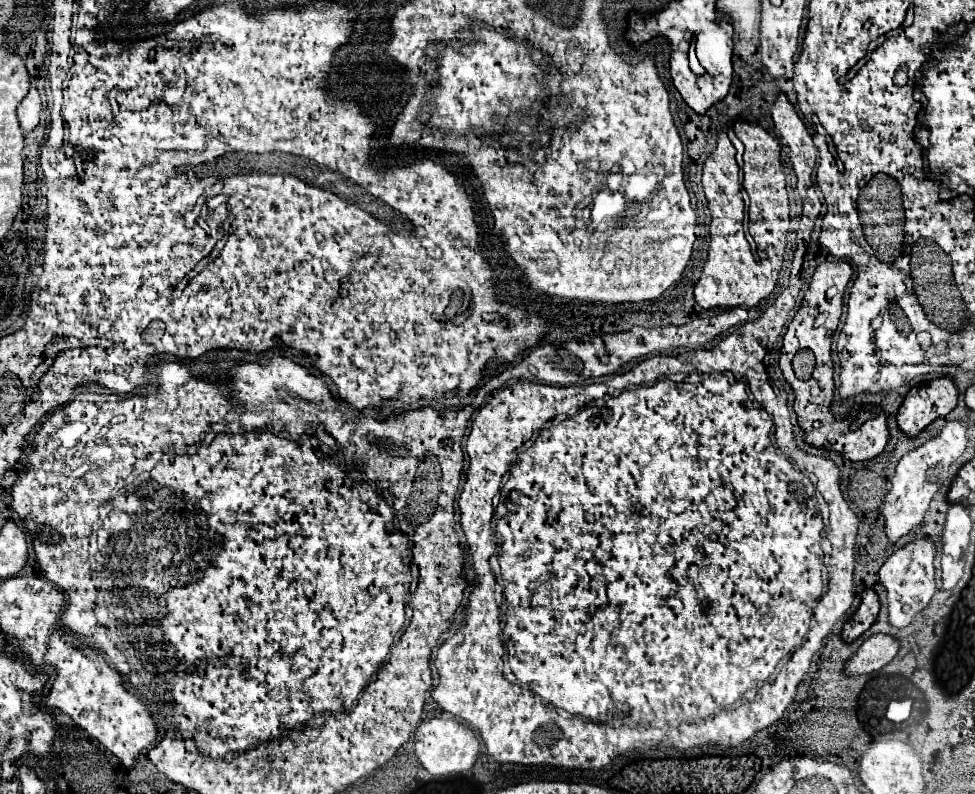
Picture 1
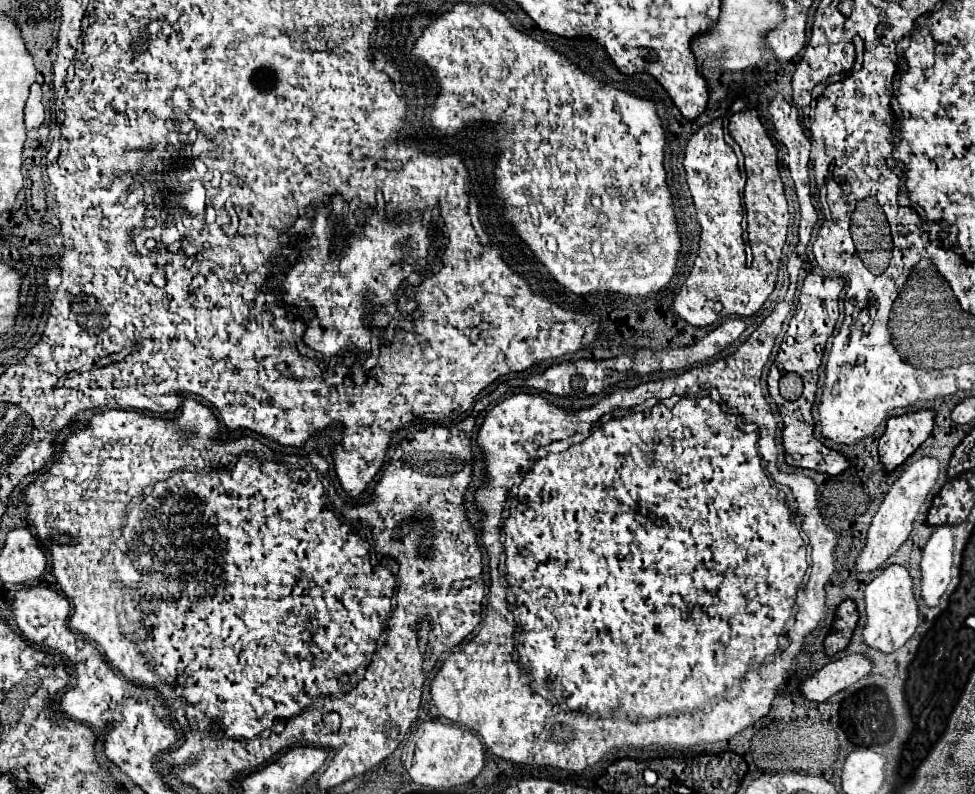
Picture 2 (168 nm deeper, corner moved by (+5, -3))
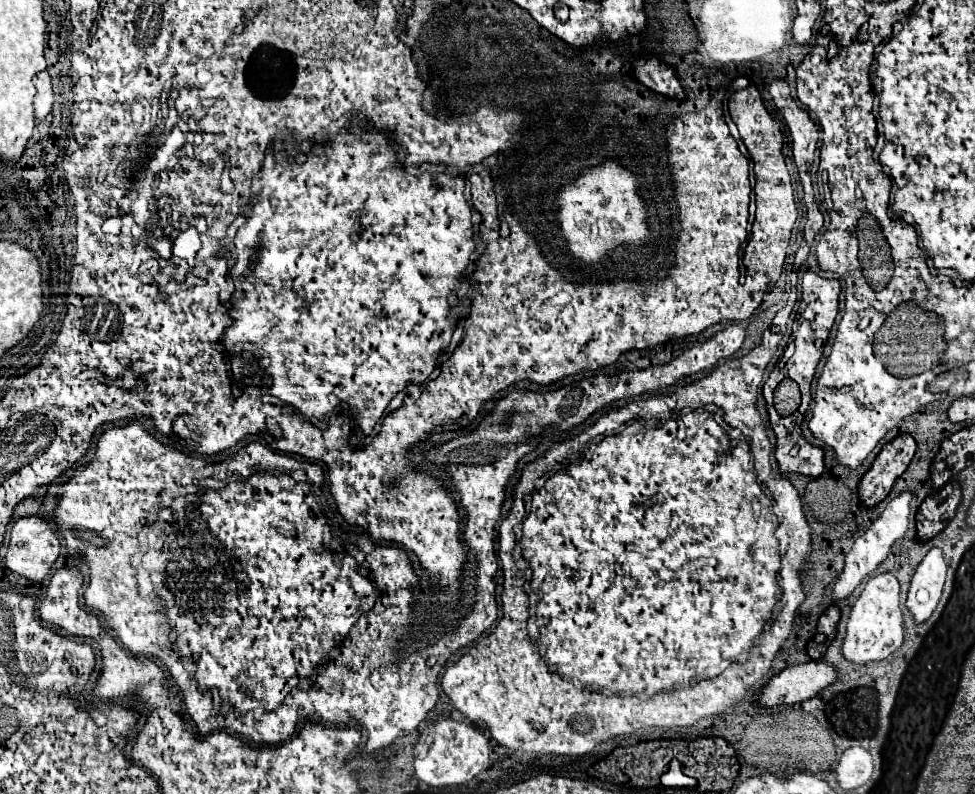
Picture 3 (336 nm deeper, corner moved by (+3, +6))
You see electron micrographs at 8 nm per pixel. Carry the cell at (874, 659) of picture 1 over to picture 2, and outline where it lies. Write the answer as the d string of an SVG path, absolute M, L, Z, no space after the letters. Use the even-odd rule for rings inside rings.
M861 654L845 656L841 660L825 664L819 672L815 672L805 682L801 682L799 694L811 702L825 702L829 696L865 678L871 672L871 668L873 664Z

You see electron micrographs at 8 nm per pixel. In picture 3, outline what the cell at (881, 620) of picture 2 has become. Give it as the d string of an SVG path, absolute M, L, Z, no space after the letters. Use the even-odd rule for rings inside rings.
M887 571L881 575L873 575L859 599L853 605L847 635L843 641L843 655L855 663L879 661L889 657L897 647L903 645L905 639L905 625L903 625L903 611L901 611L901 597L899 597L899 579Z

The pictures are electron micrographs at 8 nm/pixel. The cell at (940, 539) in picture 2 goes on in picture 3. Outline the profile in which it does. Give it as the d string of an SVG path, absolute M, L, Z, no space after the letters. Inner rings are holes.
M933 547L919 563L907 595L907 607L913 611L915 623L923 623L937 607L937 601L943 591L945 571L947 563L943 557L943 549Z

